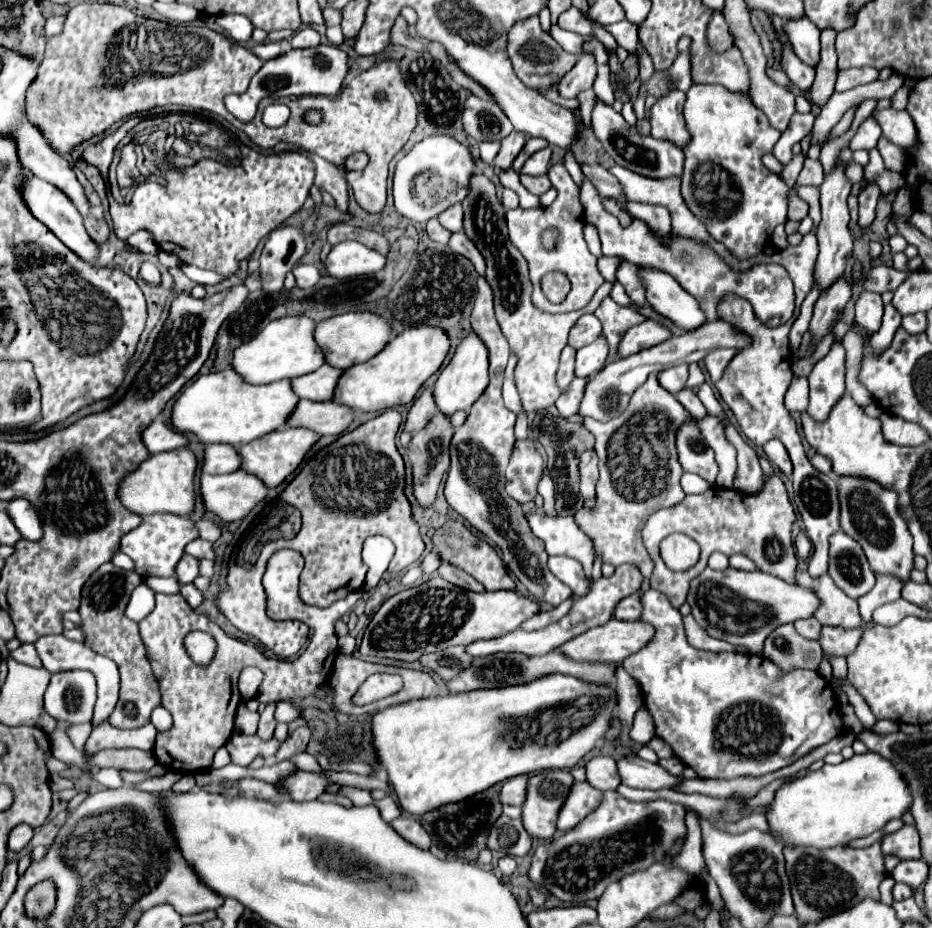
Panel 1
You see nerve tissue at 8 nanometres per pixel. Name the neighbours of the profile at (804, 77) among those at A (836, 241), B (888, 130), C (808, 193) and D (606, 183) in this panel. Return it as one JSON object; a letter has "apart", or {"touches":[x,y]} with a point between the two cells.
{"A":"apart","B":"apart","C":"apart","D":"apart"}

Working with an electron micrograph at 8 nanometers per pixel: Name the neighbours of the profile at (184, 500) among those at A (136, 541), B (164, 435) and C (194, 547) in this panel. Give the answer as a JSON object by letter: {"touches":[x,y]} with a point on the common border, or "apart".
{"A":{"touches":[165,513]},"B":{"touches":[166,450]},"C":"apart"}

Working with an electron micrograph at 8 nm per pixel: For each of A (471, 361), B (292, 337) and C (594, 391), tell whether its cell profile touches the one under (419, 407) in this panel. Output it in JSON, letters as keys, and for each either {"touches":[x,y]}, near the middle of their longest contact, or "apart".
{"A":{"touches":[435,400]},"B":"apart","C":"apart"}

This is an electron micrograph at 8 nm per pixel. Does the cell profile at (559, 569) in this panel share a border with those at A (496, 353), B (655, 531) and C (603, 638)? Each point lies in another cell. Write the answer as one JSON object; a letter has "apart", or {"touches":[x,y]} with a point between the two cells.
{"A":{"touches":[558,578]},"B":"apart","C":"apart"}

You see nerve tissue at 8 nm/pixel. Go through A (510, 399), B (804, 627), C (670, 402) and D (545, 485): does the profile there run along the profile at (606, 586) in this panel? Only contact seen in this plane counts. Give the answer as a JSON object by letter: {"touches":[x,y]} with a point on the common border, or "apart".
{"A":"apart","B":"apart","C":{"touches":[633,564]},"D":"apart"}

